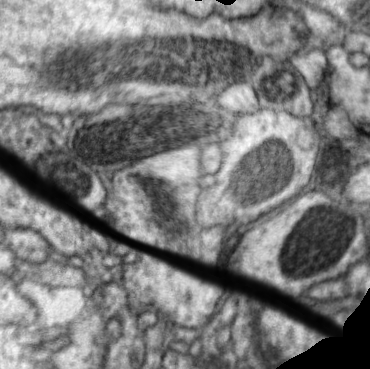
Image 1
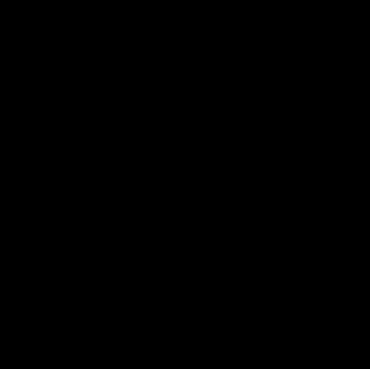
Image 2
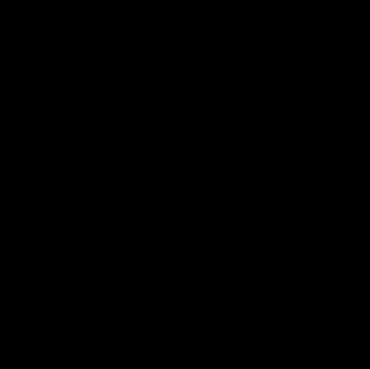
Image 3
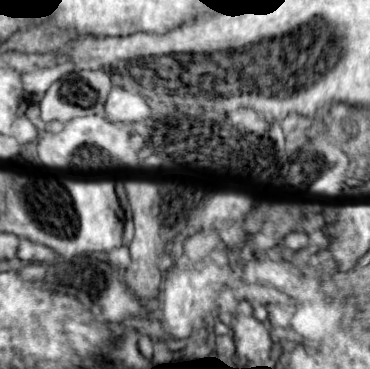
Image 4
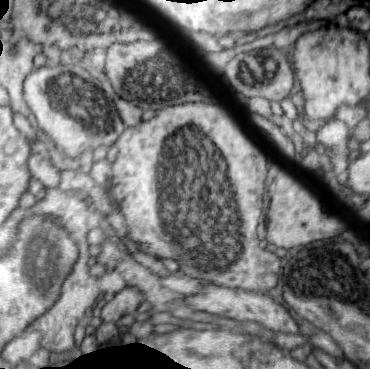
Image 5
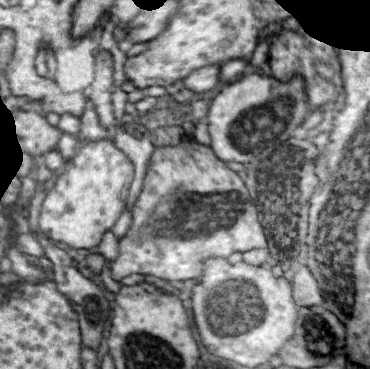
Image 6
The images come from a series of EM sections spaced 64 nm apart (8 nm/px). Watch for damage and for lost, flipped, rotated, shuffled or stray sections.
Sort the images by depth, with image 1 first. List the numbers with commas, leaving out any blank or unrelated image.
1, 6, 4, 5

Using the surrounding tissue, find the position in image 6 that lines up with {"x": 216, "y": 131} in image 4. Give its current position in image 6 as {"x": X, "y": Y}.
{"x": 294, "y": 209}

